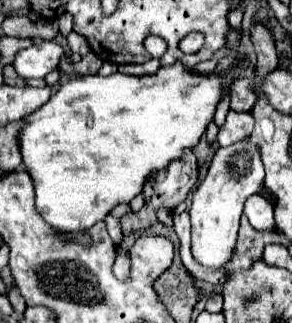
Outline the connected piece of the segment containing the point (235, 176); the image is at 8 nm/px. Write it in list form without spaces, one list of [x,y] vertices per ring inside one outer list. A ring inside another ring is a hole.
[[[240,141],[232,147],[216,151],[208,175],[196,189],[188,211],[192,221],[192,257],[196,263],[210,269],[224,269],[230,263],[238,239],[244,203],[250,195],[256,195],[262,189],[264,165],[260,161],[258,147],[252,147],[252,143],[248,141]]]

